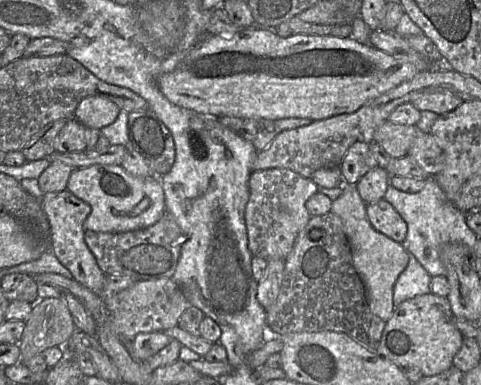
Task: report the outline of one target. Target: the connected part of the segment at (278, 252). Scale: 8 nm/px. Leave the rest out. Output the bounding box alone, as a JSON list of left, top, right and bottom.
[245,168,319,261]

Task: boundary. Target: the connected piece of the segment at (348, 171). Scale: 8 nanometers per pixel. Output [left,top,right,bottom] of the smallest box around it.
[339,142,377,184]

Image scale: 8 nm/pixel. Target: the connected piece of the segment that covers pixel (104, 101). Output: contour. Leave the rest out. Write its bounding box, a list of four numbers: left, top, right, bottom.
[73,96,120,128]

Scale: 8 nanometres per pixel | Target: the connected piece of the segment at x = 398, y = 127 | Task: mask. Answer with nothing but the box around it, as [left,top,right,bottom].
[373,119,417,159]

